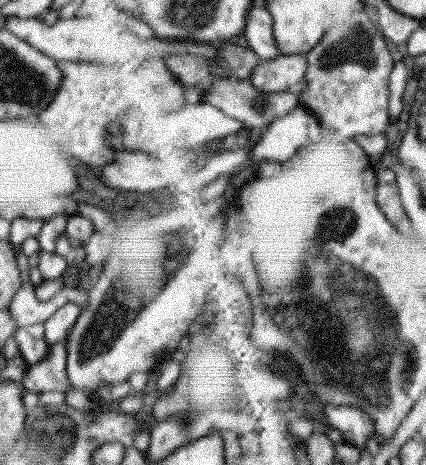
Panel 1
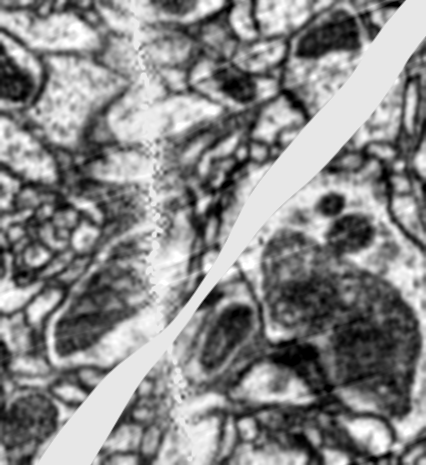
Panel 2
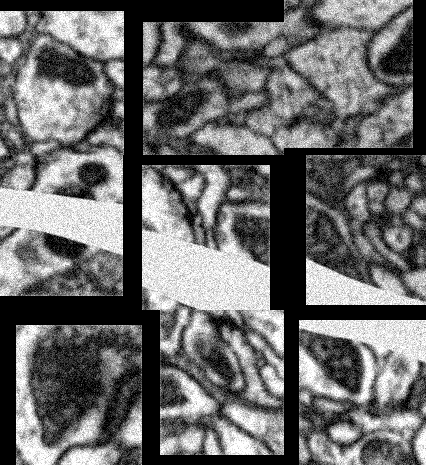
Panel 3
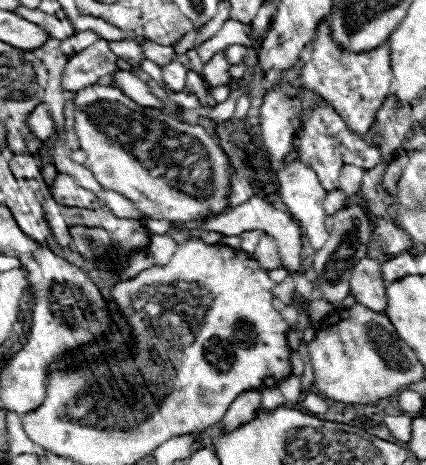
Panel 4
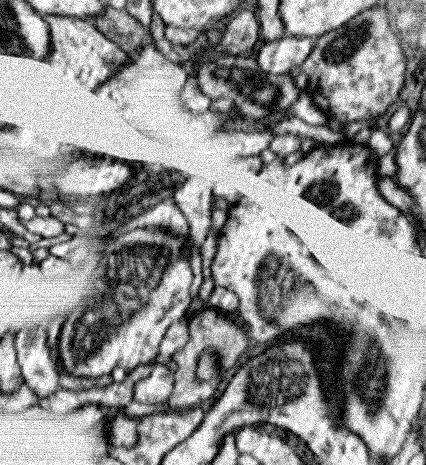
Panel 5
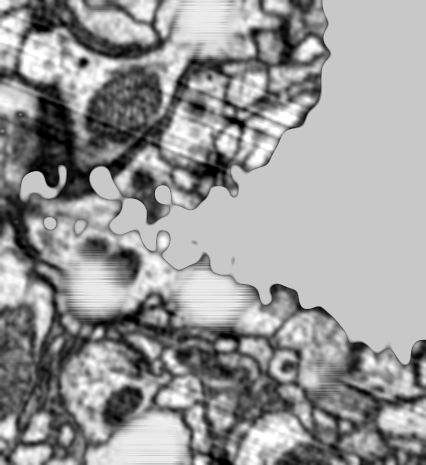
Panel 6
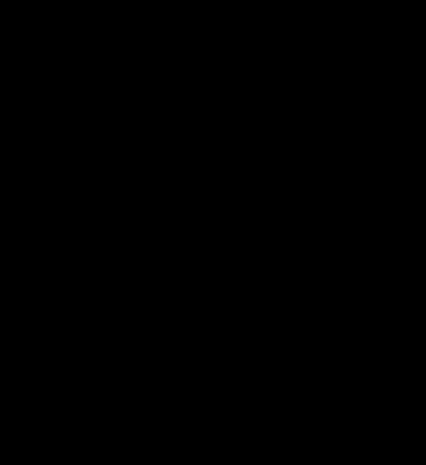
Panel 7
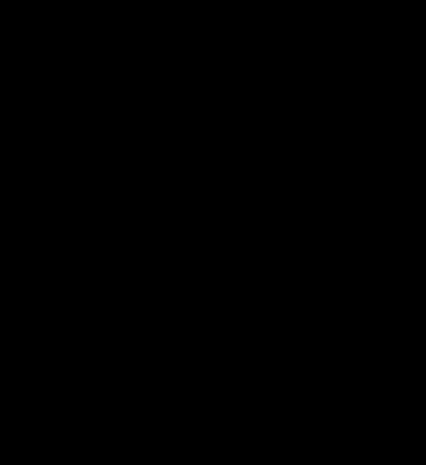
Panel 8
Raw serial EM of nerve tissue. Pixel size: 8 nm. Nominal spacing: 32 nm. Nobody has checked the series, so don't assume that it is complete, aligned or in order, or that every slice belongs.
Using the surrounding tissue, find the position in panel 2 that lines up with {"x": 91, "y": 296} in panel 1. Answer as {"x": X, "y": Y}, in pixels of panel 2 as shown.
{"x": 75, "y": 286}

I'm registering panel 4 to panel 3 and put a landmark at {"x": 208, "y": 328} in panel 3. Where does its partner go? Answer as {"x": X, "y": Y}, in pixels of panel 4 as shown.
{"x": 137, "y": 252}

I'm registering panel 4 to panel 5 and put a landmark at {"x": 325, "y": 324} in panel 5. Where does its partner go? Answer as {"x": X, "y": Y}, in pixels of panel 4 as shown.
{"x": 150, "y": 358}

